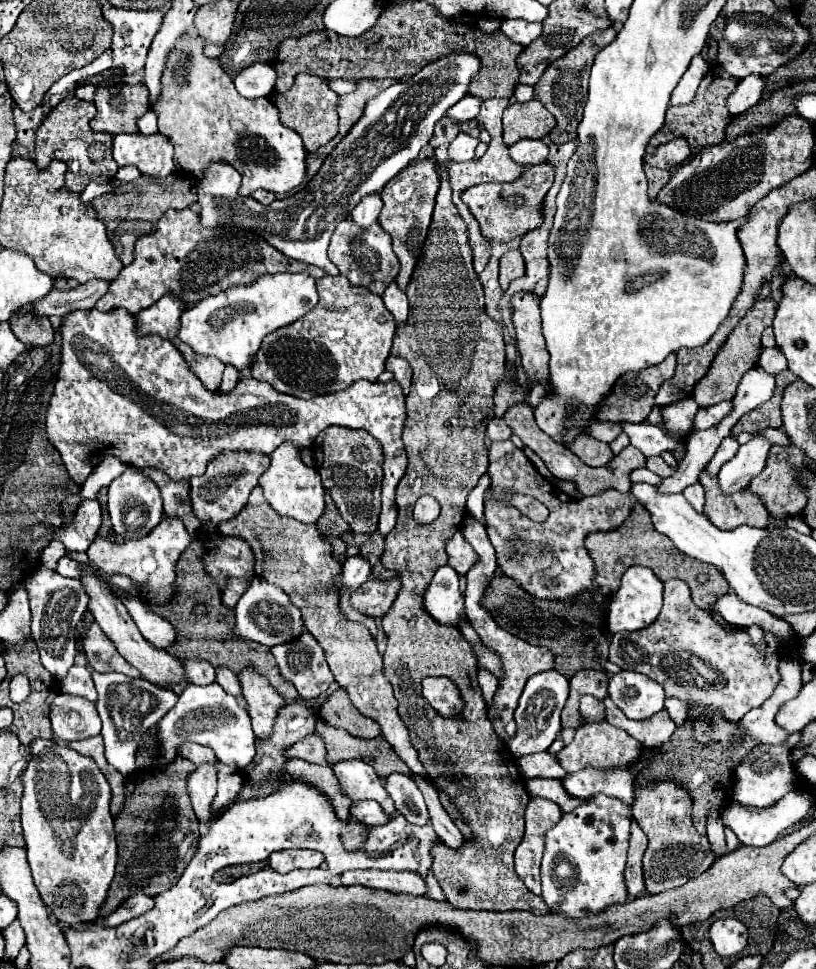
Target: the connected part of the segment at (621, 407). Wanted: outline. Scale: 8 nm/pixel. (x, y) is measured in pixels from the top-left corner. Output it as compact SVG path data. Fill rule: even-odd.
M670 354L662 364L640 370L638 374L624 374L616 382L612 394L600 404L598 418L608 420L608 422L632 422L632 424L644 422L648 418L648 414L652 412L652 408L654 408L654 396L658 394L662 382L670 380L674 376L674 370L676 370L676 354Z

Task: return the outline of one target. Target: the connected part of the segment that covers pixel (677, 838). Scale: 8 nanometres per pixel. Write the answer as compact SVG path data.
M674 780L636 786L632 818L648 836L648 848L644 852L644 882L648 894L678 888L714 864L716 858L708 838L700 836L692 824L692 798L682 786L676 786Z

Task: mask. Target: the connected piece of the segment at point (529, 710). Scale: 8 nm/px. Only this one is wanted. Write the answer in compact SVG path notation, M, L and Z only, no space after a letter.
M540 672L534 674L520 696L518 708L514 712L516 720L516 734L506 742L508 750L514 754L514 758L522 758L534 752L544 752L550 748L550 744L556 740L560 732L560 712L564 708L564 702L568 698L568 678L560 672Z

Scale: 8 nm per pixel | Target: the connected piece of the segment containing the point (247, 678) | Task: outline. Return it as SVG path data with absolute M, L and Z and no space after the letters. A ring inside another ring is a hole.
M252 666L242 668L242 674L238 674L238 682L242 686L242 696L246 700L256 738L270 738L278 710L288 704L286 698L278 694L268 678L264 674L258 674Z

